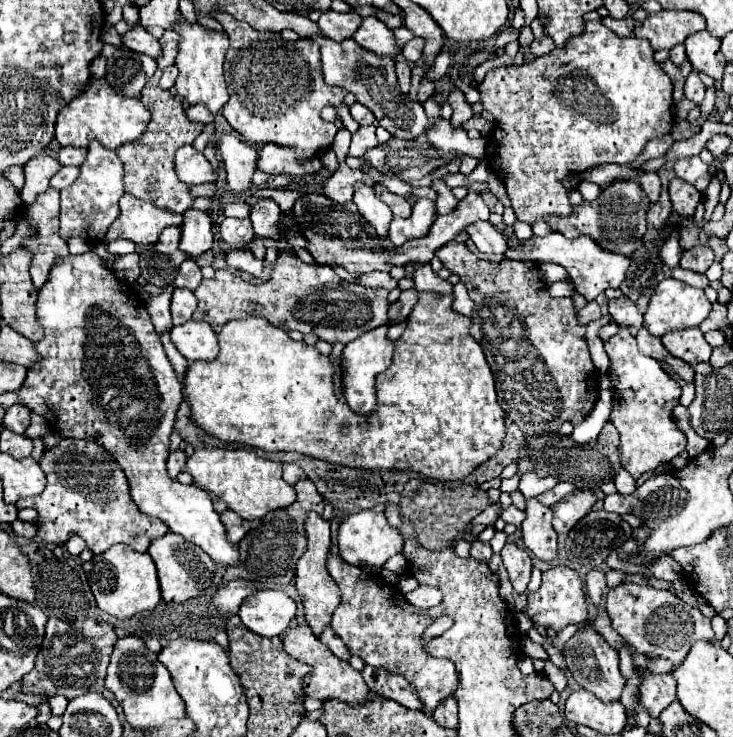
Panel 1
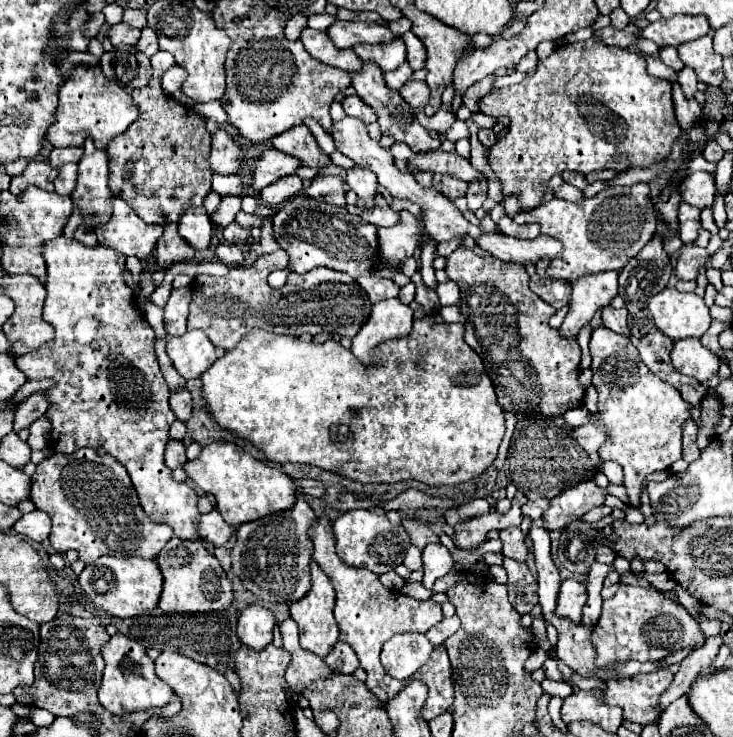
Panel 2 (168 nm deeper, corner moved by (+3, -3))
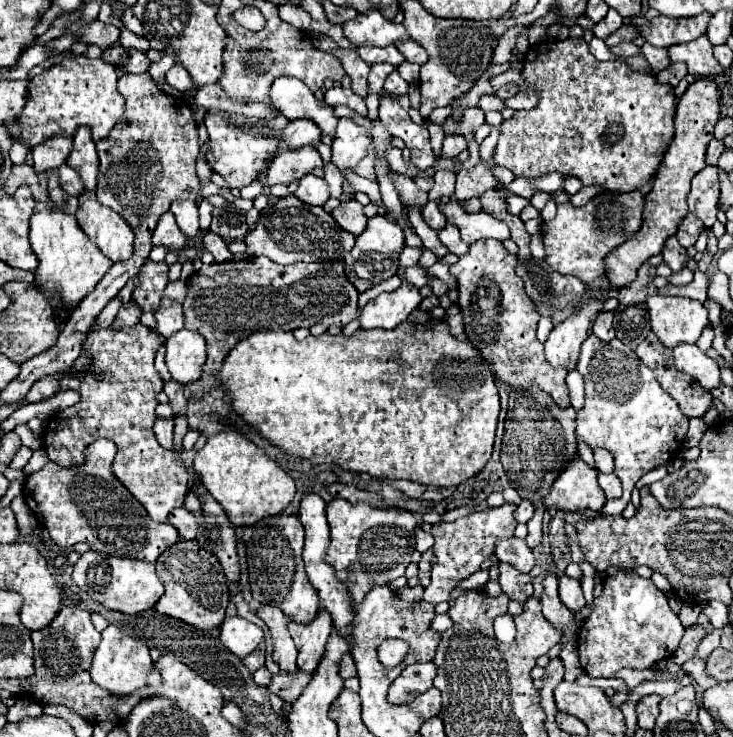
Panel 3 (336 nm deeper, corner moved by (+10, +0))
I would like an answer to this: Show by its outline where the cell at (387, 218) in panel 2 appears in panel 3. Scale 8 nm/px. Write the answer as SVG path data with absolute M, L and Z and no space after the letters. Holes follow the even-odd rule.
M355 198L353 200L347 200L347 202L341 202L339 208L333 210L333 218L339 222L341 228L345 230L351 230L351 234L361 234L365 230L365 224L367 224L367 216L363 212L363 204L359 204Z

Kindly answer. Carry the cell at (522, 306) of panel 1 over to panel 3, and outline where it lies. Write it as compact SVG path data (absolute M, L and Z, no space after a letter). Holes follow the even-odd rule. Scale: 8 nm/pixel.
M481 240L469 246L469 252L459 256L455 264L451 264L451 274L459 282L459 306L461 316L465 322L467 340L489 358L495 368L495 374L501 378L501 384L513 390L529 390L531 386L541 388L549 394L557 406L567 408L569 396L565 386L567 368L551 366L543 354L543 342L537 340L537 306L531 304L529 296L525 294L525 286L521 278L515 274L517 256L507 252L501 242L497 240ZM495 288L495 290L493 290ZM487 296L497 296L499 304L489 308L481 308L481 300ZM501 310L501 318L497 318Z

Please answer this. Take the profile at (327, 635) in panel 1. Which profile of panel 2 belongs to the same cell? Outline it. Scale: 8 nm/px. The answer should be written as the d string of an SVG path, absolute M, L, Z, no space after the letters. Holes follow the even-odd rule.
M338 641L338 643L334 645L332 653L330 653L324 661L326 661L326 665L328 665L332 671L348 673L348 675L352 675L352 673L360 667L356 653L354 653L346 643L342 643L342 641Z

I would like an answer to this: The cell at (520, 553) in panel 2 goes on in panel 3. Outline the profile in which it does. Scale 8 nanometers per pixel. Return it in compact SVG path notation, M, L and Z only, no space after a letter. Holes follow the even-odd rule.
M507 538L507 540L497 540L495 544L495 556L501 562L509 562L521 572L529 572L535 564L531 548L525 544L525 540L519 538Z

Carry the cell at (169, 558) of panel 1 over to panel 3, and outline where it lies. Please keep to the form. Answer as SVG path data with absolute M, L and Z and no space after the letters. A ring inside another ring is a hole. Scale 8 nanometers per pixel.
M179 540L157 558L157 576L165 586L165 594L155 604L155 610L179 618L195 628L211 630L221 626L229 604L229 588L225 572L213 552L203 548L197 540Z

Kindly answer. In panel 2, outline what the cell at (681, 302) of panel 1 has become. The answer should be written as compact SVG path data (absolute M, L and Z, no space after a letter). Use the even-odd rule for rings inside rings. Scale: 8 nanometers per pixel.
M664 289L648 303L656 327L672 341L686 337L700 339L710 327L710 311L704 299L696 293L682 293L678 289Z

